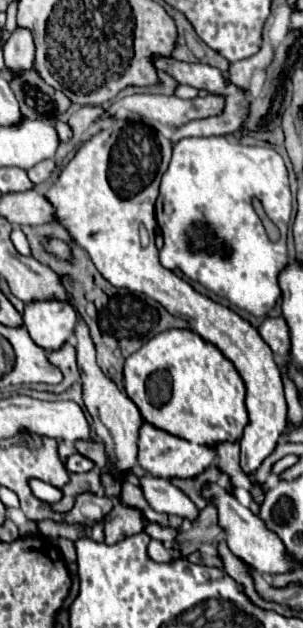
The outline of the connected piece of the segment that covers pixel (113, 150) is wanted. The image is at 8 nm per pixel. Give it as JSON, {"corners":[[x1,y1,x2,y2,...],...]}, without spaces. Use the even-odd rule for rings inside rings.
{"corners":[[115,122,111,128,97,132,89,142,85,142,77,154,71,158,71,162,61,170,59,178,53,182,53,186,45,192,45,200,53,204,55,208,55,220,69,232,73,242,77,242,81,248,87,250,93,264,101,272,101,276,113,284,115,288,125,288,131,292,147,294,149,298,157,300,169,314,183,318,191,324,193,332,197,332,203,340,215,344,239,370,245,386,247,386,247,412,249,412,249,426,243,432,243,438,239,442,241,448,241,470,245,474,255,474,255,470,261,466,261,462,273,454,277,440,287,428,287,402,283,396,283,382,279,368,273,362,273,354,269,354,269,346,261,342,261,336,257,330,239,318,229,308,213,302,211,298,195,292,185,280,181,280,175,272,167,270,159,262,159,254,155,248,155,198,159,192,161,174,167,170,169,158,171,158,171,142,159,140,157,132,141,122]]}

